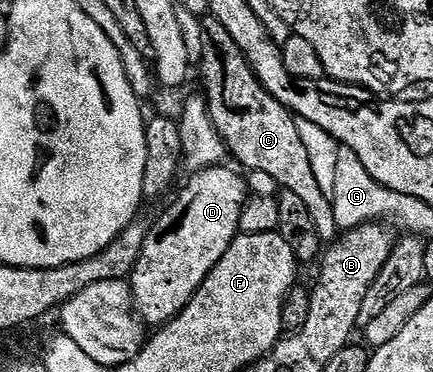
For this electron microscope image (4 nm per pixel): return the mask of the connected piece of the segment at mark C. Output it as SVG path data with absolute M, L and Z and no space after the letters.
M211 16L203 19L204 37L207 39L204 44L204 57L199 63L200 78L204 81L202 96L208 101L208 111L218 128L218 132L224 137L224 145L227 153L232 154L244 165L245 171L257 170L267 172L277 187L295 192L306 204L310 216L314 216L314 228L318 228L318 236L321 243L331 244L340 237L342 231L338 220L334 220L334 208L332 199L322 188L318 188L318 180L314 180L314 171L310 169L310 159L306 153L306 147L302 144L302 136L298 136L298 119L292 111L287 110L258 80L258 76L252 70L251 64L246 60L242 48L234 44L234 39L230 37L230 32L218 24L218 20Z

